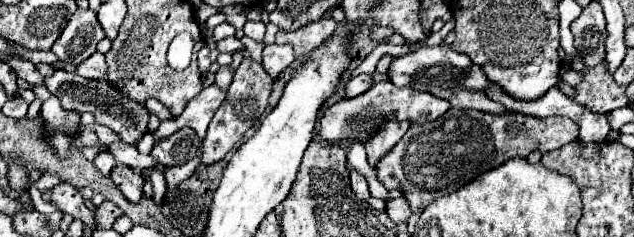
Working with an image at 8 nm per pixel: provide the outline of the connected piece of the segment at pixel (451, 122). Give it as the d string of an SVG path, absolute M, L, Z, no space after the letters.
M451 108L441 120L429 122L429 124L411 124L411 128L405 132L405 136L391 148L389 156L377 164L377 178L385 188L397 188L405 194L405 198L411 204L411 210L415 214L423 212L433 200L437 200L443 192L455 192L463 188L465 184L473 182L479 178L483 172L489 172L503 162L511 158L525 158L529 152L539 150L539 152L551 152L567 144L569 140L577 138L577 126L569 118L533 118L533 116L523 116L523 124L519 122L519 114L485 114L477 110L457 110Z

